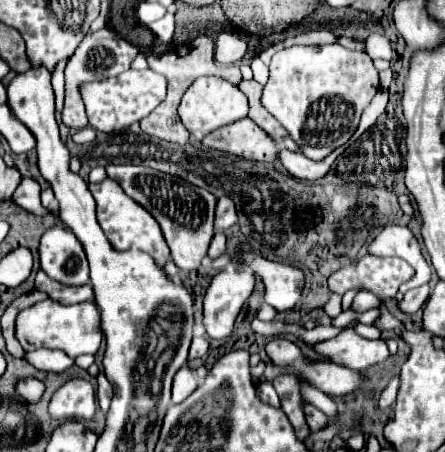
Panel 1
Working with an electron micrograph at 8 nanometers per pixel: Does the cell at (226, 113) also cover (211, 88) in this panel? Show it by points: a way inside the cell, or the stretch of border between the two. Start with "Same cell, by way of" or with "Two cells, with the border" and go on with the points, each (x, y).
Same cell, by way of (217, 101)

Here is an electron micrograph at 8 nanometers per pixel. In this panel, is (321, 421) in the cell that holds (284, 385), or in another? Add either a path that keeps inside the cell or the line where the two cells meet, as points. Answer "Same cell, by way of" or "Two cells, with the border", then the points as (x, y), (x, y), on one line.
Two cells, with the border (305, 402), (302, 405), (302, 411), (304, 412), (306, 424), (308, 424), (310, 432)

